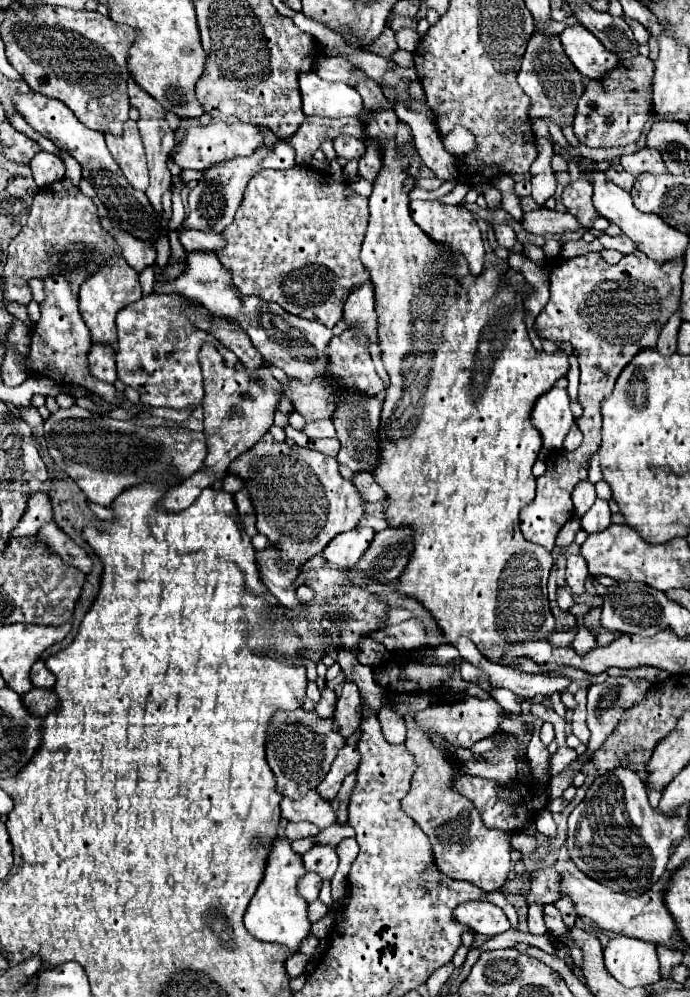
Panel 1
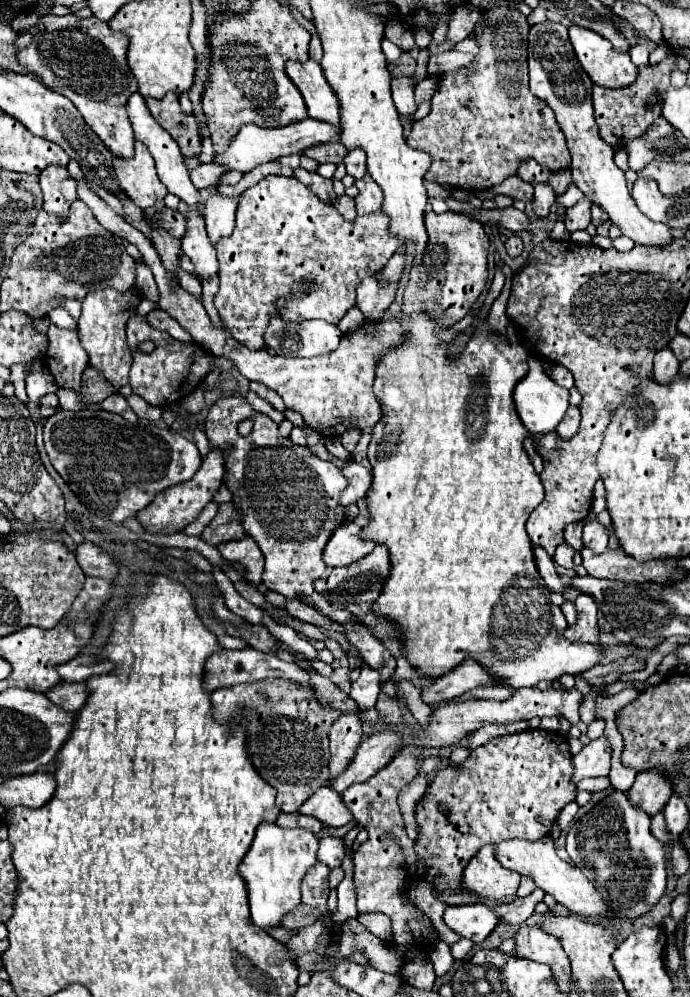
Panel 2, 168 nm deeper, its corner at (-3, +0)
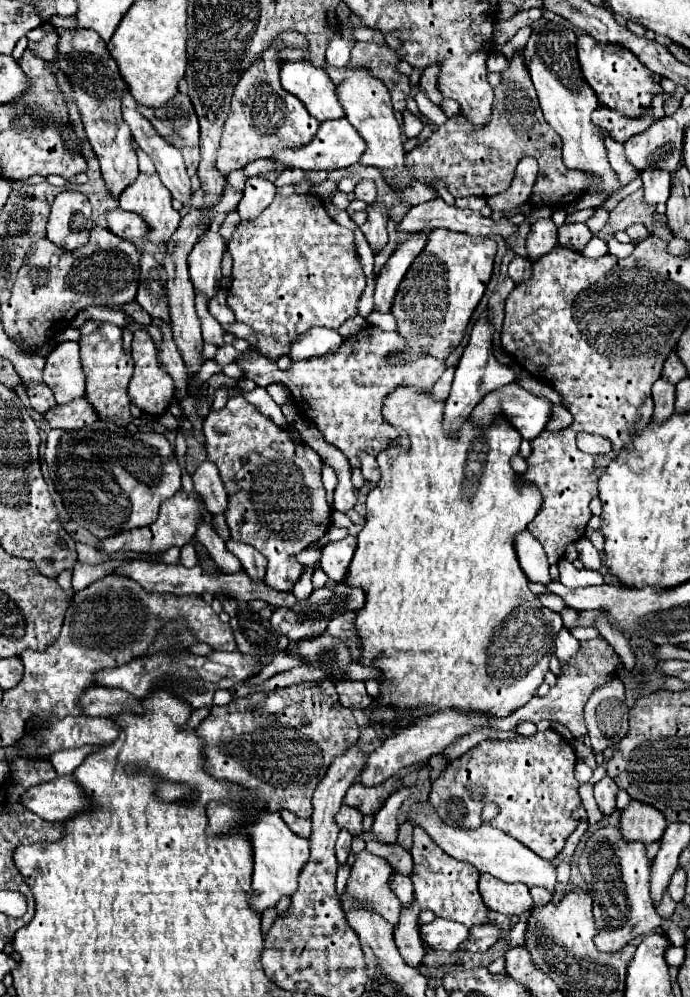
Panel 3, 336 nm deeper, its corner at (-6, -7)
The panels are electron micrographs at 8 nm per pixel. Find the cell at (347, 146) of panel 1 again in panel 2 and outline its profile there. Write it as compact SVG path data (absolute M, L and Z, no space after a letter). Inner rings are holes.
M352 150L352 152L348 152L348 156L344 158L344 166L346 166L346 172L348 172L354 180L364 178L364 174L366 174L366 154L364 154L362 150Z

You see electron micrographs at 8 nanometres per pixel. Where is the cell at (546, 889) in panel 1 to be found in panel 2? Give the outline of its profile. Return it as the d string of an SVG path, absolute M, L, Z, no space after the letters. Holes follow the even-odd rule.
M536 888L536 892L530 894L528 898L516 898L514 902L496 906L496 916L500 918L500 922L510 924L510 926L512 924L522 924L526 918L530 918L534 914L534 906L542 898L544 898L544 892L540 888Z

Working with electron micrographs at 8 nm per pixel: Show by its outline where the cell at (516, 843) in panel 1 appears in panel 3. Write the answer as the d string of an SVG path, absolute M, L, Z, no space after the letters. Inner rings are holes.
M417 799L411 805L409 821L413 825L421 825L437 841L437 845L441 849L445 849L445 853L449 853L451 857L455 857L459 861L467 861L467 863L475 865L479 873L489 873L489 875L493 875L501 881L507 881L507 883L519 881L519 883L525 883L529 887L543 887L549 893L555 893L557 891L557 877L555 877L557 869L551 865L551 861L535 855L529 847L515 841L507 833L487 825L491 819L496 817L498 811L499 809L495 803L486 803L482 812L485 825L481 825L479 829L473 829L473 831L465 831L465 829L455 829L455 827L443 825L439 821L439 817L435 817L435 809L431 809L427 799Z

